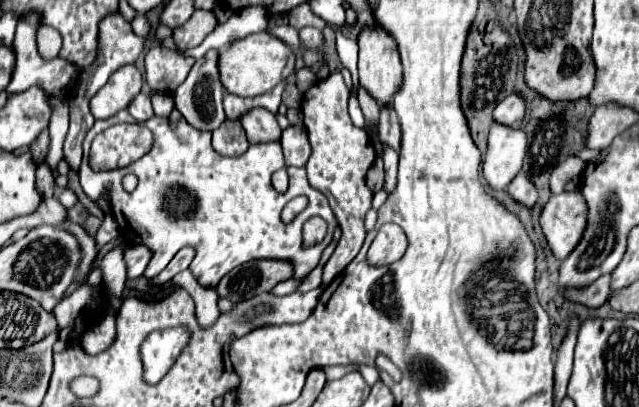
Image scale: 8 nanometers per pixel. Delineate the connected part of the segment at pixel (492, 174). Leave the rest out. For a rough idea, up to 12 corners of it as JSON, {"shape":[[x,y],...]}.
{"shape":[[494,123],[482,173],[506,189],[522,169],[528,137]]}

